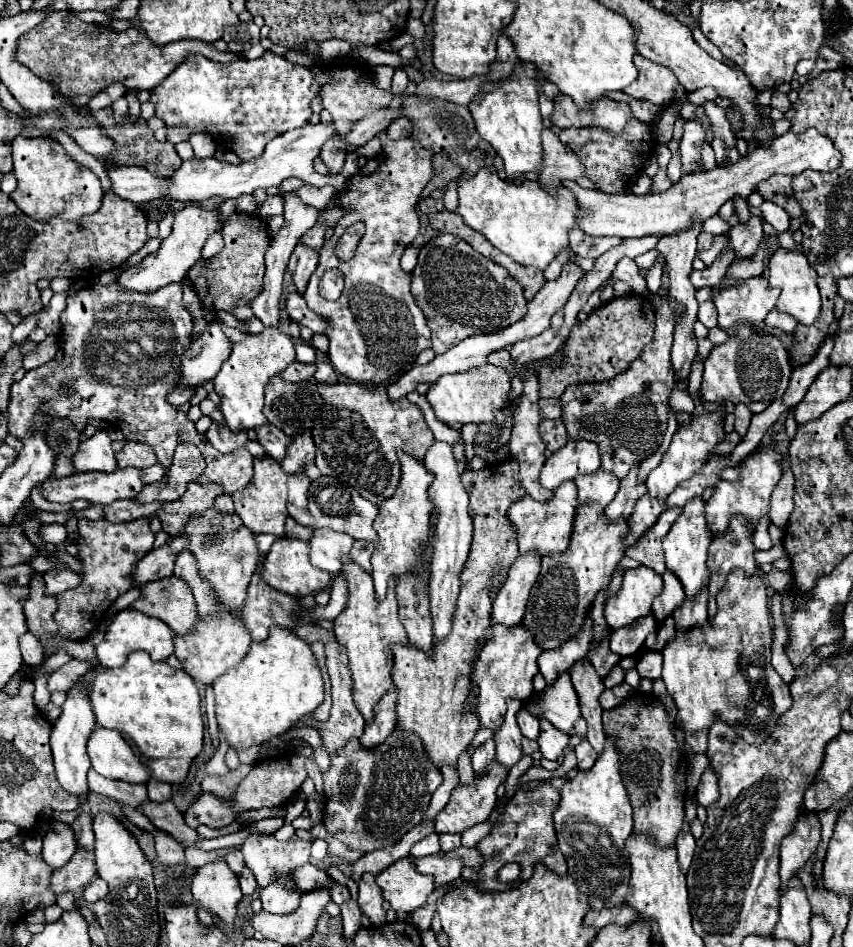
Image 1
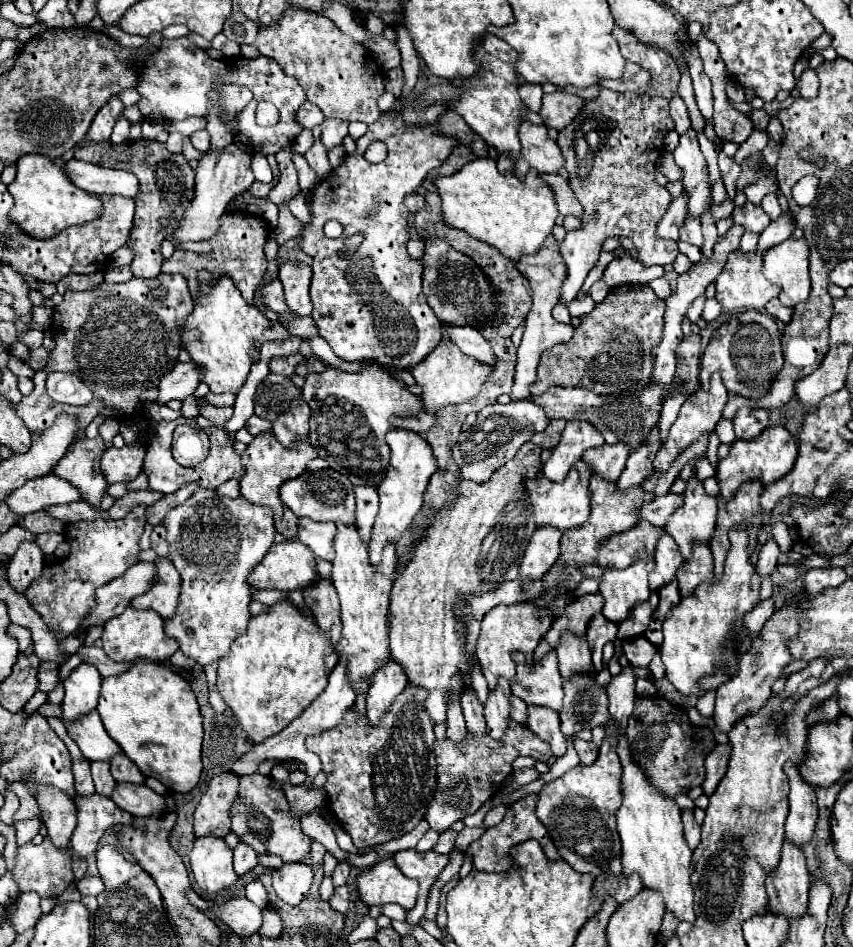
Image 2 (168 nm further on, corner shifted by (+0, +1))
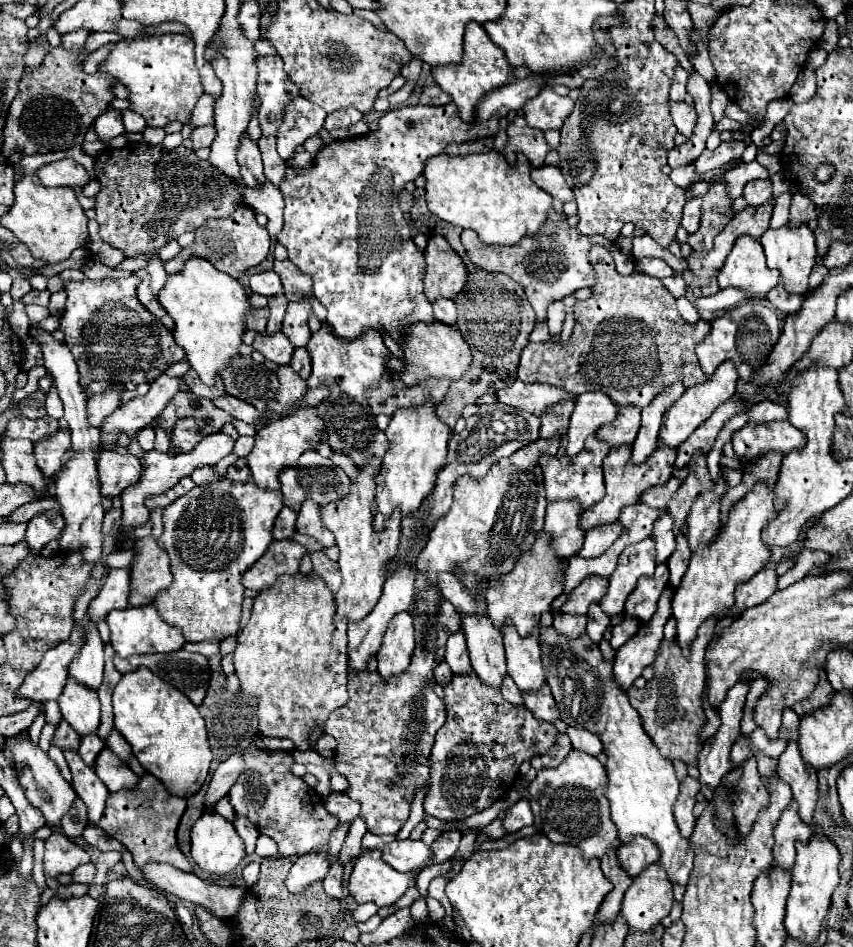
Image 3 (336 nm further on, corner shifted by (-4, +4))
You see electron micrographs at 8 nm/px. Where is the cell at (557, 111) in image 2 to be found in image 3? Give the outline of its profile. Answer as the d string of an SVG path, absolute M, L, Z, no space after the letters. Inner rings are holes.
M545 87L537 97L523 105L525 119L531 127L547 131L561 129L565 117L573 111L573 101L569 97L559 97L551 87Z

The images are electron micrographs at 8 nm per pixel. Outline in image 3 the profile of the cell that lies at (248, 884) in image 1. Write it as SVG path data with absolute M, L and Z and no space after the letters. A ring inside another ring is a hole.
M235 815L235 821L233 821L239 837L245 841L245 847L247 847L247 855L253 853L255 849L255 841L259 837L259 831L255 831L255 825L249 821L249 819L243 819L243 815Z

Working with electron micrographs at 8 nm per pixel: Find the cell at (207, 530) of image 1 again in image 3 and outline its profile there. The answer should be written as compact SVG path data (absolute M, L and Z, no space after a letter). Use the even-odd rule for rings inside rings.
M229 477L197 485L167 505L165 531L157 543L171 559L173 583L153 599L161 619L181 627L191 643L237 635L245 591L241 577L273 541L271 531L281 507L281 491L263 491L251 481L241 483Z

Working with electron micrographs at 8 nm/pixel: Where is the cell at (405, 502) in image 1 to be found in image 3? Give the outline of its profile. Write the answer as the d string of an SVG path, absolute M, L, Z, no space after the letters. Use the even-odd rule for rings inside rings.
M425 401L423 405L403 407L395 411L385 435L389 439L389 449L383 457L379 473L375 475L377 513L373 517L373 523L377 531L383 529L383 521L393 513L395 507L407 515L415 511L435 487L437 471L447 461L447 441L451 429L435 415L435 405L431 405L431 401Z

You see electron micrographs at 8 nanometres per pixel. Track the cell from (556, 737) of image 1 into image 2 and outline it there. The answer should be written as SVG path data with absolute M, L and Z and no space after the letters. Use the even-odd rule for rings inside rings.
M529 706L527 712L529 712L529 720L527 720L529 730L549 744L555 758L563 756L567 752L567 740L559 730L559 714L555 710L541 706Z

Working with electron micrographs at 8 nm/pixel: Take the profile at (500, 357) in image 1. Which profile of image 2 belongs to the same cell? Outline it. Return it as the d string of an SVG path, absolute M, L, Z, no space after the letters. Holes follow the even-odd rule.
M447 328L455 346L473 356L475 360L483 362L483 364L489 364L489 366L495 366L495 354L493 354L493 348L491 344L483 338L483 334L475 328Z

